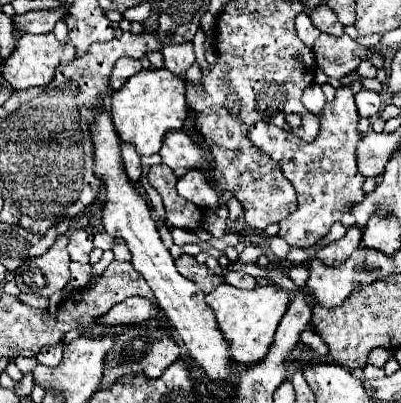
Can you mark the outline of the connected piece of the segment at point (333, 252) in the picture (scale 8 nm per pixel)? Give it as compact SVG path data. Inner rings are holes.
M349 227L345 237L319 249L315 253L315 257L321 259L325 265L341 265L359 247L359 243L361 243L361 231L357 227Z

